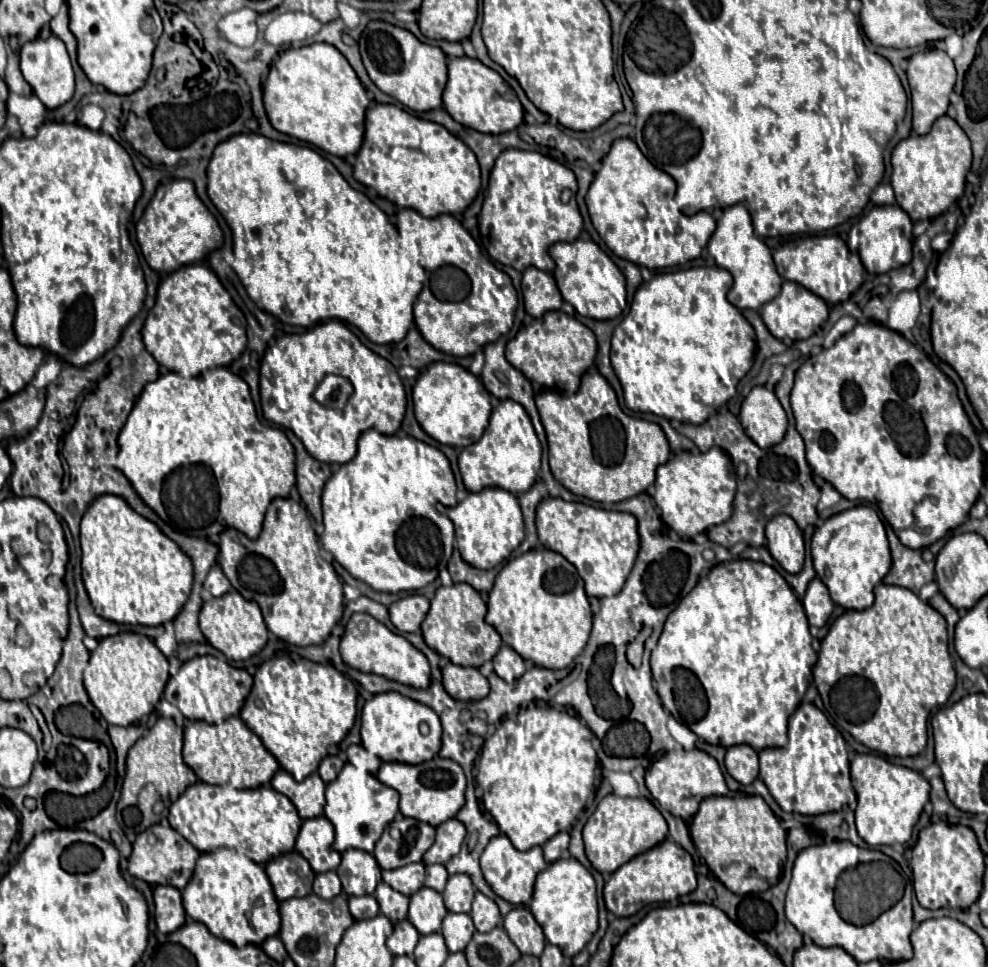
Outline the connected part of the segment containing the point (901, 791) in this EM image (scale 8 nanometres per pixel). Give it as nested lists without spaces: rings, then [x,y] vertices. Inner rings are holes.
[[[857,754],[851,762],[851,780],[857,795],[855,824],[859,836],[871,846],[905,844],[913,834],[913,826],[917,824],[925,802],[929,800],[931,786],[921,772],[891,764],[877,754]]]

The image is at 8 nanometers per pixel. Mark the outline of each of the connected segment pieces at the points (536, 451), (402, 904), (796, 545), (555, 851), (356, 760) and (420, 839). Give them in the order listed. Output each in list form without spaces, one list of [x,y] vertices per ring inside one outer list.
[[[505,398],[499,402],[497,408],[493,408],[489,426],[485,428],[483,436],[473,442],[471,446],[465,446],[459,454],[459,470],[463,476],[463,484],[469,492],[479,492],[487,486],[505,488],[513,494],[525,492],[533,486],[537,474],[541,468],[541,444],[533,430],[531,418],[527,416],[525,408]]]
[[[379,882],[377,890],[375,890],[377,902],[379,902],[379,910],[393,922],[403,920],[407,916],[407,906],[409,906],[409,896],[393,890],[389,884]]]
[[[777,514],[767,522],[765,546],[789,574],[797,574],[803,568],[803,534],[791,516]]]
[[[559,832],[557,836],[553,836],[553,840],[547,840],[543,844],[545,860],[551,864],[553,860],[561,858],[561,854],[567,850],[567,846],[569,846],[569,834],[567,832]]]
[[[361,744],[349,746],[349,748],[347,748],[347,758],[349,758],[349,762],[351,762],[353,766],[365,768],[365,770],[369,770],[369,772],[373,772],[373,774],[377,772],[377,768],[379,768],[379,764],[381,764],[381,760],[379,760],[375,754],[367,752]]]
[[[397,814],[375,844],[373,856],[383,870],[421,862],[423,854],[435,842],[435,828],[415,818]]]

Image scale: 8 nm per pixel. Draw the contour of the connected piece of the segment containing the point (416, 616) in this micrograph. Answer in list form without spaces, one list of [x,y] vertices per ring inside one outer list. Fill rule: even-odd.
[[[421,594],[405,596],[389,606],[391,622],[399,632],[421,632],[421,622],[429,612],[429,600]]]

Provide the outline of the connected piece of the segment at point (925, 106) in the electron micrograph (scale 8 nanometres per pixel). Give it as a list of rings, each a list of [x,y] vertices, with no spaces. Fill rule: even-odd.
[[[929,48],[929,50],[917,52],[909,58],[907,78],[909,78],[909,88],[911,88],[911,100],[913,100],[913,132],[925,134],[925,132],[929,132],[931,124],[947,112],[949,94],[951,94],[951,90],[955,86],[955,78],[957,78],[955,64],[943,50]]]

